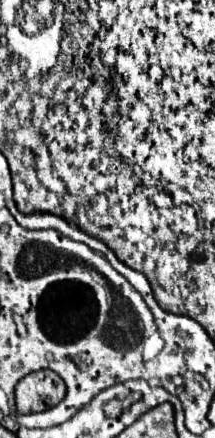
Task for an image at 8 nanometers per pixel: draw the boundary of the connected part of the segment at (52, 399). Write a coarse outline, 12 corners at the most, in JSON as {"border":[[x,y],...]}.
{"border":[[52,370],[24,376],[16,384],[18,414],[44,412],[66,396]]}

